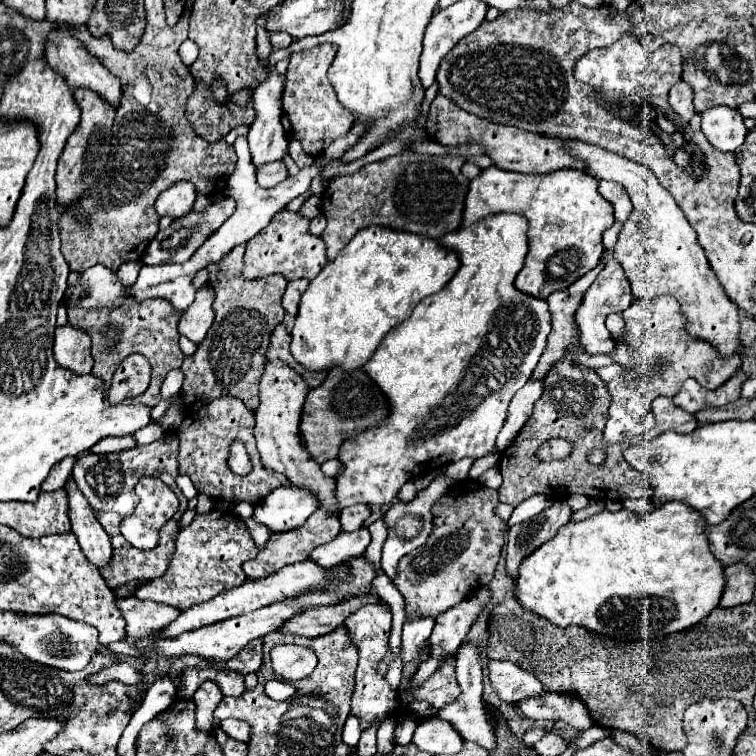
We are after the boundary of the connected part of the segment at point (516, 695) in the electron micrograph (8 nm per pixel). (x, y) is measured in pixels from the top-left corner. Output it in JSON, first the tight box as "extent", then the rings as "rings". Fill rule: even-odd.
{"extent":[489,660,549,704],"rings":[[[491,660],[489,676],[491,676],[491,684],[497,690],[497,694],[509,704],[517,704],[521,702],[521,698],[531,698],[535,694],[549,692],[545,686],[541,686],[541,682],[533,674],[521,670],[513,662]]]}

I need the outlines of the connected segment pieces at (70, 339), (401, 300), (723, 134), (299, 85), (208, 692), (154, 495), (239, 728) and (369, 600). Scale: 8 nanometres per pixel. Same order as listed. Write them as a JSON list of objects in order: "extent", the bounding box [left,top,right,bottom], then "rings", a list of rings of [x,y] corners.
[{"extent":[53,326,94,374],"rings":[[[63,326],[55,330],[55,346],[53,354],[61,368],[71,370],[73,374],[89,374],[94,360],[91,356],[91,338],[75,330],[73,326]]]},{"extent":[291,226,459,372],"rings":[[[367,226],[365,230],[359,230],[359,232],[353,236],[353,240],[337,254],[337,258],[331,260],[331,262],[327,262],[325,268],[319,272],[319,276],[309,282],[307,292],[301,296],[299,314],[297,314],[297,318],[295,318],[295,326],[293,326],[293,332],[291,332],[291,338],[293,338],[293,340],[291,340],[291,354],[293,354],[307,370],[329,370],[329,368],[333,368],[333,366],[339,366],[339,368],[351,372],[351,370],[361,368],[361,366],[373,356],[373,352],[377,350],[377,346],[381,344],[381,340],[387,336],[387,332],[393,330],[393,328],[395,328],[397,324],[401,324],[403,320],[407,320],[407,318],[411,316],[413,308],[415,308],[423,298],[427,298],[429,294],[439,292],[439,290],[455,276],[457,270],[459,270],[459,256],[457,256],[453,250],[441,246],[439,240],[421,238],[419,234],[405,234],[405,232],[389,230],[389,228],[383,228],[383,226]]]},{"extent":[701,106,747,152],"rings":[[[715,106],[703,112],[701,118],[701,130],[715,148],[723,152],[735,152],[745,142],[747,128],[743,124],[743,116],[737,110]]]},{"extent":[283,44,353,154],"rings":[[[319,44],[311,50],[301,50],[291,54],[286,73],[283,96],[283,126],[289,140],[299,140],[307,154],[323,154],[323,150],[337,138],[345,136],[353,124],[353,118],[341,110],[333,86],[329,86],[327,70],[337,54],[337,46]]]},{"extent":[193,682,223,732],"rings":[[[203,682],[199,686],[199,690],[195,692],[195,696],[193,696],[193,702],[197,706],[195,716],[197,716],[197,726],[203,732],[209,732],[209,726],[213,720],[213,710],[221,702],[221,698],[223,698],[223,692],[215,682]]]},{"extent":[121,477,179,550],"rings":[[[143,477],[141,482],[135,486],[135,492],[139,496],[139,504],[135,508],[135,512],[127,518],[123,518],[121,522],[121,534],[125,536],[125,540],[139,550],[153,550],[159,542],[159,530],[161,526],[171,520],[171,516],[179,510],[179,500],[173,494],[173,490],[169,488],[161,479],[153,477]]]},{"extent":[223,718,251,742],"rings":[[[227,718],[223,720],[223,732],[229,734],[231,738],[239,740],[239,742],[247,742],[251,736],[251,728],[245,720],[237,720],[237,718]]]},{"extent":[281,594,383,638],"rings":[[[367,594],[367,596],[349,598],[349,600],[339,602],[335,606],[323,606],[323,608],[307,610],[307,612],[301,612],[295,618],[291,618],[281,628],[281,632],[299,634],[299,636],[305,636],[305,638],[325,636],[325,634],[337,630],[339,626],[343,626],[345,618],[349,614],[353,614],[353,610],[361,608],[361,604],[377,604],[377,602],[383,602],[383,600],[377,594]]]}]

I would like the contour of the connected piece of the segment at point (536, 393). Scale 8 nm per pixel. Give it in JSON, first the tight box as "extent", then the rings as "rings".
{"extent":[497,378,543,450],"rings":[[[529,378],[529,382],[513,396],[511,406],[509,406],[509,418],[497,436],[499,450],[505,450],[515,440],[523,424],[529,420],[533,404],[541,398],[541,394],[543,394],[543,378],[541,380]]]}

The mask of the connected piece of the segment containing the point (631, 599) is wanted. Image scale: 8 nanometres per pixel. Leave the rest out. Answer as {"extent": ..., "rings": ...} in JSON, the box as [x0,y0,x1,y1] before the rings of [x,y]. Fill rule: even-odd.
{"extent":[505,502,725,640],"rings":[[[555,502],[533,520],[509,528],[505,572],[513,580],[519,574],[515,582],[515,594],[527,610],[561,628],[577,624],[617,640],[643,640],[681,632],[687,626],[701,622],[719,606],[725,588],[725,566],[713,558],[709,540],[705,538],[707,522],[701,518],[701,514],[697,514],[697,510],[693,510],[693,506],[669,502],[653,508],[647,514],[621,508],[619,512],[599,512],[575,524],[569,522],[569,516],[571,508],[567,502]]]}

